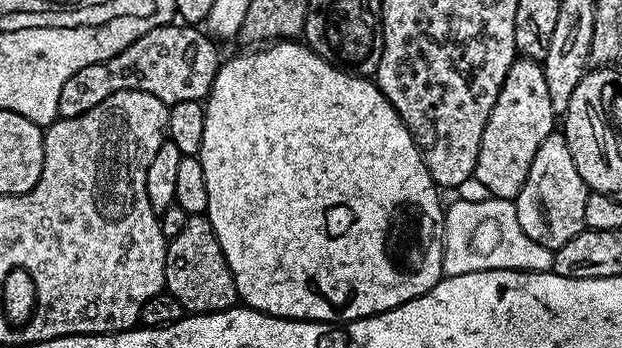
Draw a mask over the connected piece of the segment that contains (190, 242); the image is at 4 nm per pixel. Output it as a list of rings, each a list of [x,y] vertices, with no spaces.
[[[208,215],[191,216],[180,234],[175,234],[175,238],[168,241],[165,249],[165,288],[179,298],[189,314],[222,312],[238,303],[233,275]]]

